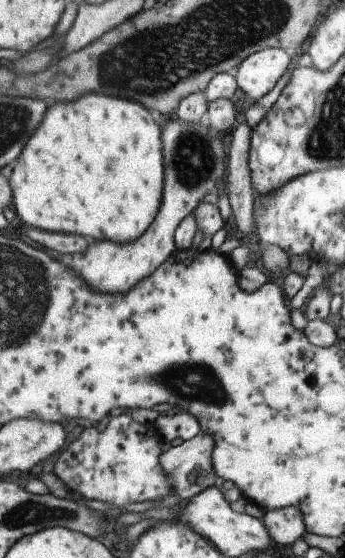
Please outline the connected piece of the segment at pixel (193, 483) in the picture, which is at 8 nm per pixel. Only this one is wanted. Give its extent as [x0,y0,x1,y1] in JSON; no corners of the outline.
[159,431,216,501]

